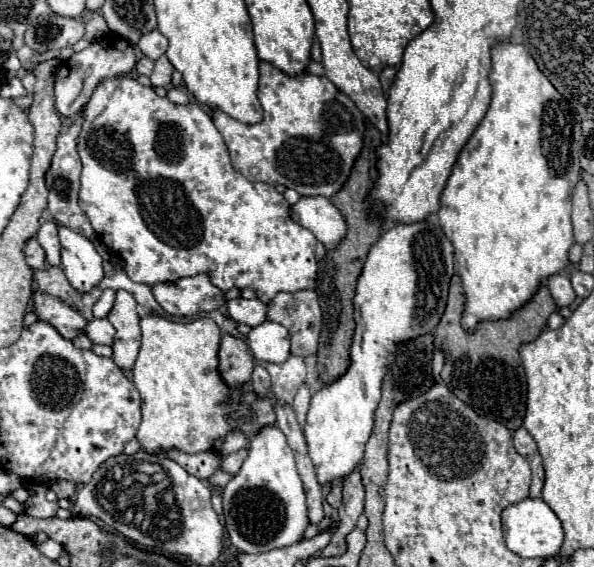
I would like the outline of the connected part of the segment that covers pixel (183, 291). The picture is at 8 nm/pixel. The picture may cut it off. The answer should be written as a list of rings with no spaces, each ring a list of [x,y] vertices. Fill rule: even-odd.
[[[206,275],[184,277],[172,283],[156,283],[152,293],[162,309],[176,317],[192,317],[200,311],[212,311],[226,305],[224,293],[214,287]]]

